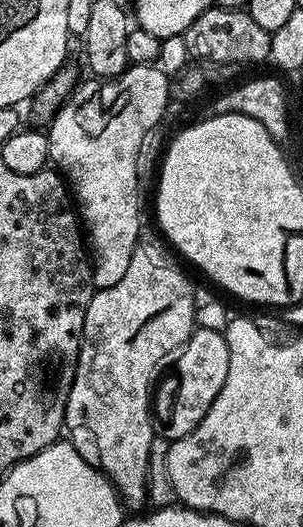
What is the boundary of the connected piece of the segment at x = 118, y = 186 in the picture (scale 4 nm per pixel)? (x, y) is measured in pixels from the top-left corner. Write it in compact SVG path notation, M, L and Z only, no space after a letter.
M131 65L126 68L123 75L117 75L114 79L89 82L76 86L73 94L58 108L53 118L49 120L48 125L50 127L48 126L48 134L50 136L50 163L65 176L69 186L72 188L72 195L76 200L76 211L80 216L81 226L84 228L84 239L88 244L88 254L92 260L94 285L95 288L101 289L103 287L116 285L116 281L120 281L120 277L124 277L124 273L128 269L128 261L132 261L132 253L138 244L138 237L143 234L142 199L138 196L138 154L142 151L142 142L145 141L146 134L165 117L166 106L172 103L172 79L171 76L166 76L158 68L158 65Z

